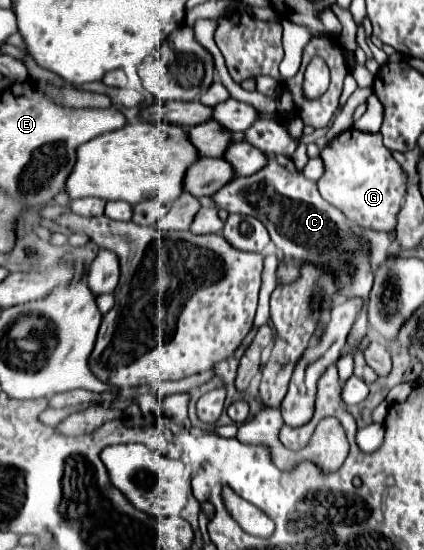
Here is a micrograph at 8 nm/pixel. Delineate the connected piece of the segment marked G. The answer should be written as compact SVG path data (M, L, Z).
M347 129L321 151L323 175L317 181L317 189L325 201L335 205L351 223L373 229L393 231L397 225L397 213L405 199L407 173L393 159L391 151L381 143L379 133L363 133Z

